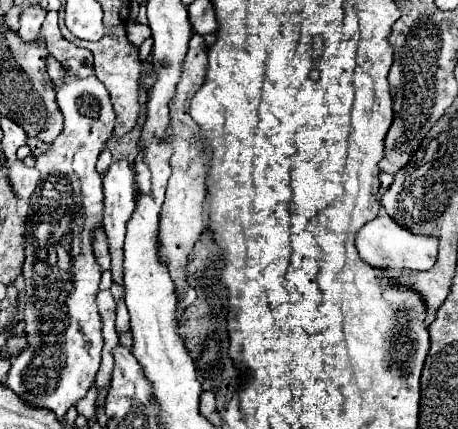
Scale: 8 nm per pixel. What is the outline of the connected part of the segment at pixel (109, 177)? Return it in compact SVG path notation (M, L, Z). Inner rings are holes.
M127 159L113 161L103 175L103 227L109 237L111 273L117 283L123 283L123 239L125 223L135 207L135 183L131 179L131 163Z

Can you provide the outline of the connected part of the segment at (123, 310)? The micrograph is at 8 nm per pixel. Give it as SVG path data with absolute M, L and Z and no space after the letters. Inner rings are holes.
M123 301L117 303L117 331L125 331L129 329L129 313Z

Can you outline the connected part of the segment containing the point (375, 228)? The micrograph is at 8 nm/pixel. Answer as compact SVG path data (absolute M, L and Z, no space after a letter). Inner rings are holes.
M377 215L373 221L365 223L357 233L355 245L365 263L383 271L393 271L393 275L401 273L401 269L427 271L433 267L437 257L437 239L413 235L411 231L399 227L393 219L389 219L389 215Z

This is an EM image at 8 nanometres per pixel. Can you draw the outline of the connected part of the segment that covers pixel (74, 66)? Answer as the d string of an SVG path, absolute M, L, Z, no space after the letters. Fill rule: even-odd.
M49 11L45 17L45 23L41 27L41 37L45 39L49 55L53 55L67 73L85 79L93 75L93 55L89 49L75 47L71 41L67 41L57 27L57 11Z

